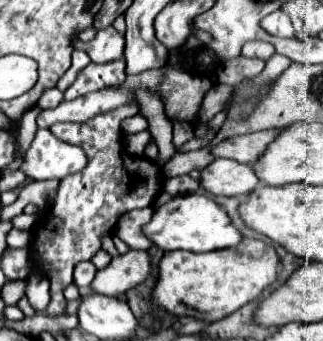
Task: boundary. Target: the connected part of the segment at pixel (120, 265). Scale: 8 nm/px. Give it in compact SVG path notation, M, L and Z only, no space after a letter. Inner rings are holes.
M128 251L126 255L120 255L110 261L110 265L96 273L92 281L92 289L116 297L118 293L124 293L138 283L144 283L152 273L150 265L150 253L148 251Z

